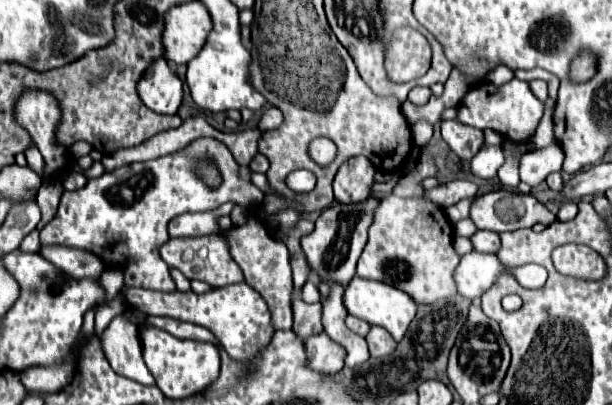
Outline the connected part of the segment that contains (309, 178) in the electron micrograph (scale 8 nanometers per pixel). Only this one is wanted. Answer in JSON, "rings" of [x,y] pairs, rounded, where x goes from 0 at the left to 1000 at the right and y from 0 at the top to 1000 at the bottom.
{"rings":[[[482,420],[469,435],[469,459],[482,474],[505,474],[515,464],[515,435],[505,420]]]}

